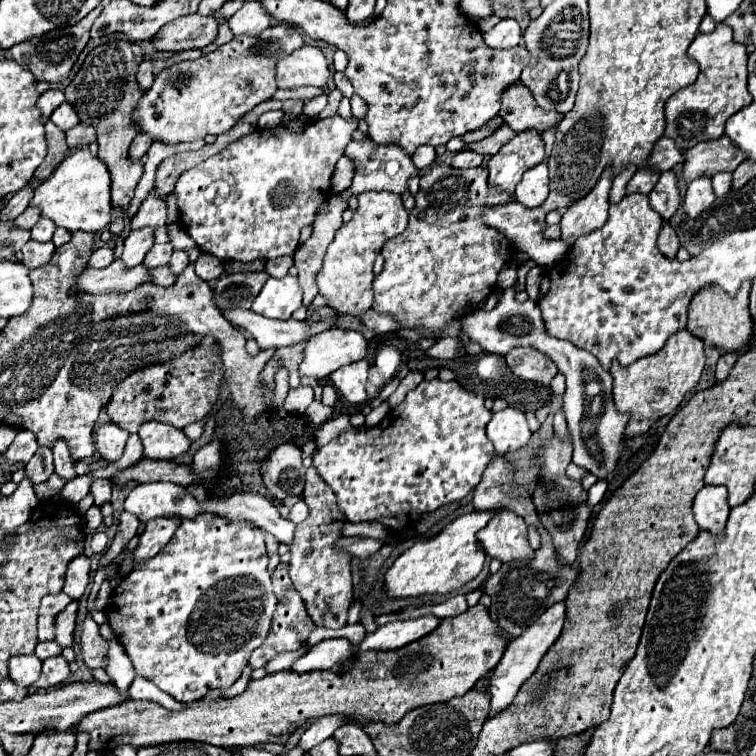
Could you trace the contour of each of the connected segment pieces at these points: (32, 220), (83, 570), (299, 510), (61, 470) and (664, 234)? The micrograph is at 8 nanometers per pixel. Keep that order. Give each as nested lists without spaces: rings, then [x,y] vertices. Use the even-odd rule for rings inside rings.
[[[27,207],[17,219],[13,219],[15,227],[19,227],[19,229],[31,229],[37,221],[39,221],[39,211],[31,209],[31,207]]]
[[[77,555],[67,565],[63,593],[67,593],[73,599],[81,599],[85,593],[87,581],[89,581],[89,559],[85,555]]]
[[[301,499],[299,503],[295,503],[295,505],[291,507],[291,515],[289,515],[289,519],[291,519],[293,523],[301,523],[301,521],[305,521],[305,519],[307,519],[307,515],[309,515],[307,503]]]
[[[57,439],[53,445],[53,457],[55,457],[55,473],[61,475],[63,479],[73,479],[75,471],[73,471],[73,463],[71,463],[71,455],[67,449],[67,443],[63,439]]]
[[[663,221],[663,227],[661,227],[661,233],[657,237],[657,247],[663,255],[667,257],[675,257],[677,249],[679,249],[679,239],[677,239],[677,233],[673,231],[673,227],[669,225],[669,221]]]

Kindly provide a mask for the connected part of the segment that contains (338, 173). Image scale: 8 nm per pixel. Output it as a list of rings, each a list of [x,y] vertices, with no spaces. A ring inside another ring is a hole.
[[[343,155],[339,161],[337,161],[337,167],[335,167],[335,173],[333,173],[333,191],[339,193],[343,189],[347,189],[351,185],[351,179],[355,175],[355,167],[351,167],[351,163],[347,161],[347,157]]]

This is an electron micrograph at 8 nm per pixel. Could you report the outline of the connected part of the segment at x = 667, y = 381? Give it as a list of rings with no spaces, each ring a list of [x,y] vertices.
[[[685,329],[671,335],[667,345],[651,357],[643,357],[627,367],[623,367],[615,361],[615,365],[609,371],[613,375],[615,409],[619,413],[629,415],[629,423],[625,427],[625,437],[631,439],[631,437],[643,435],[649,431],[649,427],[657,419],[671,415],[679,407],[683,397],[699,383],[703,365],[705,365],[703,341],[699,341],[697,337],[691,337],[691,333],[687,333]]]

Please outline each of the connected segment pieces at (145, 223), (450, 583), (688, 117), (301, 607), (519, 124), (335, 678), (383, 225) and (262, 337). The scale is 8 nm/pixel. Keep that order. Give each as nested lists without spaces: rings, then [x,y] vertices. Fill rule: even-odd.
[[[151,191],[149,197],[143,201],[137,215],[131,219],[131,231],[139,231],[143,227],[159,229],[167,223],[167,209],[165,209],[165,197],[155,197]]]
[[[485,509],[485,511],[471,511],[463,513],[457,519],[453,519],[449,525],[443,527],[441,533],[437,533],[431,539],[417,541],[411,549],[407,549],[399,559],[393,563],[393,567],[385,573],[385,591],[389,597],[415,597],[423,593],[449,593],[459,587],[463,587],[467,581],[475,579],[481,573],[485,551],[479,545],[477,533],[483,529],[489,519],[495,513],[501,513],[503,509]]]
[[[717,23],[713,33],[699,33],[689,45],[687,55],[699,63],[699,77],[689,87],[675,93],[665,105],[665,137],[671,137],[679,149],[691,149],[701,141],[713,141],[723,135],[725,121],[739,109],[751,105],[747,91],[747,51],[733,41],[727,25]]]
[[[279,563],[271,575],[271,581],[273,581],[273,591],[277,595],[277,609],[273,613],[273,621],[271,621],[271,629],[269,629],[269,635],[267,639],[263,641],[261,647],[257,647],[251,655],[251,661],[249,665],[253,669],[257,667],[263,667],[267,665],[275,655],[279,653],[285,653],[285,651],[295,651],[299,647],[303,647],[311,635],[311,631],[315,629],[315,623],[311,621],[307,609],[305,609],[305,603],[301,599],[301,595],[297,593],[297,589],[293,587],[291,579],[289,579],[289,565],[287,563]]]
[[[525,85],[509,87],[503,93],[499,115],[515,133],[521,133],[527,129],[535,129],[535,131],[543,133],[543,131],[555,127],[561,117],[557,111],[541,109],[537,105],[533,93]]]
[[[475,605],[467,609],[465,613],[457,617],[443,619],[435,631],[421,637],[419,641],[413,641],[411,645],[405,645],[401,649],[393,651],[367,651],[357,653],[353,667],[347,673],[329,673],[329,671],[309,671],[309,673],[295,673],[295,671],[279,671],[269,673],[263,679],[251,681],[249,687],[231,699],[217,699],[207,701],[199,699],[189,709],[181,711],[167,711],[161,705],[155,705],[153,701],[125,701],[115,707],[99,709],[89,715],[85,715],[71,731],[73,733],[89,733],[89,751],[101,751],[101,755],[111,753],[115,747],[131,745],[135,749],[149,747],[149,745],[161,745],[171,741],[201,741],[217,747],[251,747],[257,743],[283,743],[305,719],[319,719],[323,715],[343,713],[347,717],[357,719],[357,723],[367,721],[383,721],[383,723],[397,723],[403,719],[403,715],[415,707],[431,705],[431,703],[445,703],[453,697],[465,695],[483,675],[487,675],[505,653],[507,639],[501,635],[499,625],[489,617],[489,611],[485,605]]]
[[[365,191],[357,195],[357,209],[353,211],[351,221],[343,223],[335,239],[331,241],[323,269],[317,275],[317,285],[319,285],[319,295],[327,299],[327,305],[339,313],[345,315],[355,315],[361,317],[365,311],[371,309],[373,305],[373,291],[371,291],[371,281],[373,281],[373,261],[381,247],[395,235],[403,233],[407,227],[407,211],[401,203],[401,195],[397,193],[385,193],[385,191]]]
[[[233,309],[231,313],[223,313],[223,315],[233,325],[243,327],[257,341],[259,349],[293,347],[307,337],[311,327],[315,327],[315,321],[297,321],[297,319],[271,321],[247,309]]]

